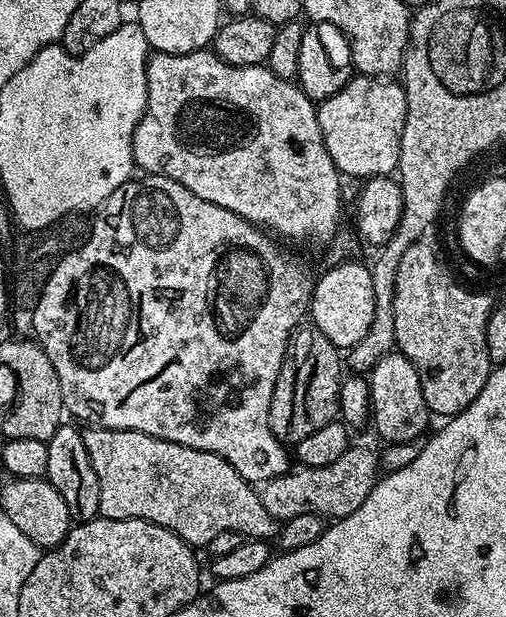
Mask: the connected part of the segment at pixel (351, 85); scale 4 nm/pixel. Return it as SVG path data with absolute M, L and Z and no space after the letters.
M355 76L333 96L318 103L321 136L329 156L348 179L381 178L398 171L401 132L405 128L407 97L398 81L383 76Z

